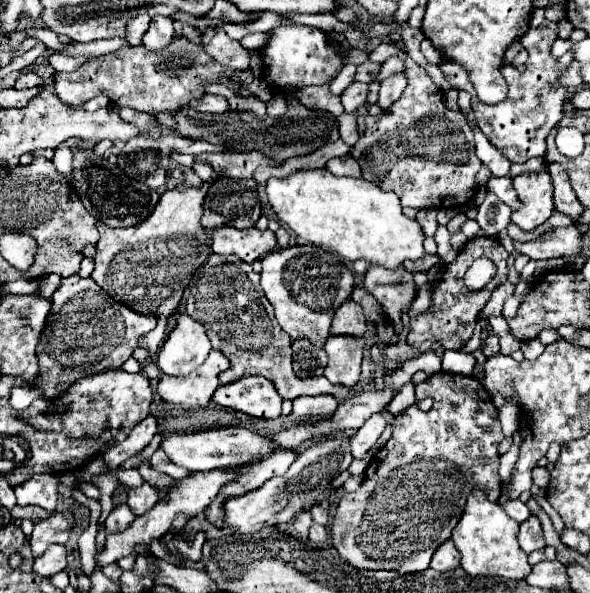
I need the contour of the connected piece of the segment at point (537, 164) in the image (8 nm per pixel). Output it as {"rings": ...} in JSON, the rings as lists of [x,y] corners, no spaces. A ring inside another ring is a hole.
{"rings":[[[532,158],[524,164],[512,164],[510,176],[518,176],[518,174],[530,174],[530,172],[542,172],[546,170],[546,160],[544,158]]]}

